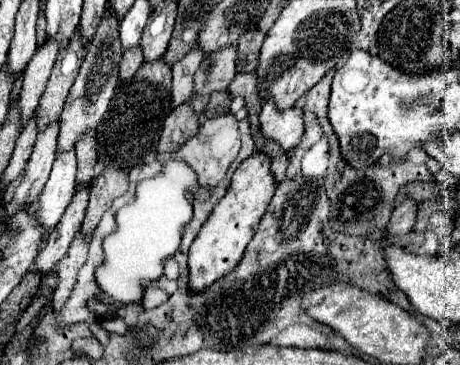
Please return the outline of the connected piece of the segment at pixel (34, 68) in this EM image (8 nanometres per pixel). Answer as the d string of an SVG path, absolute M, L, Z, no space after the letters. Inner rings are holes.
M48 39L32 57L28 63L28 69L24 71L24 85L20 91L20 111L22 111L22 125L34 115L38 101L44 93L46 81L50 77L50 69L58 55L58 43L56 39Z

